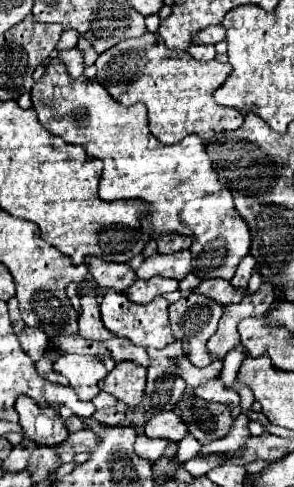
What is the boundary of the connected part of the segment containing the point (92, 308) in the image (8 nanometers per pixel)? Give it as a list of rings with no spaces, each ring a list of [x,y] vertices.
[[[85,282],[85,288],[81,290],[81,294],[83,294],[81,296],[83,312],[81,312],[81,318],[79,318],[79,334],[81,334],[81,338],[97,340],[97,342],[113,338],[113,334],[101,322],[95,288],[89,282]]]

